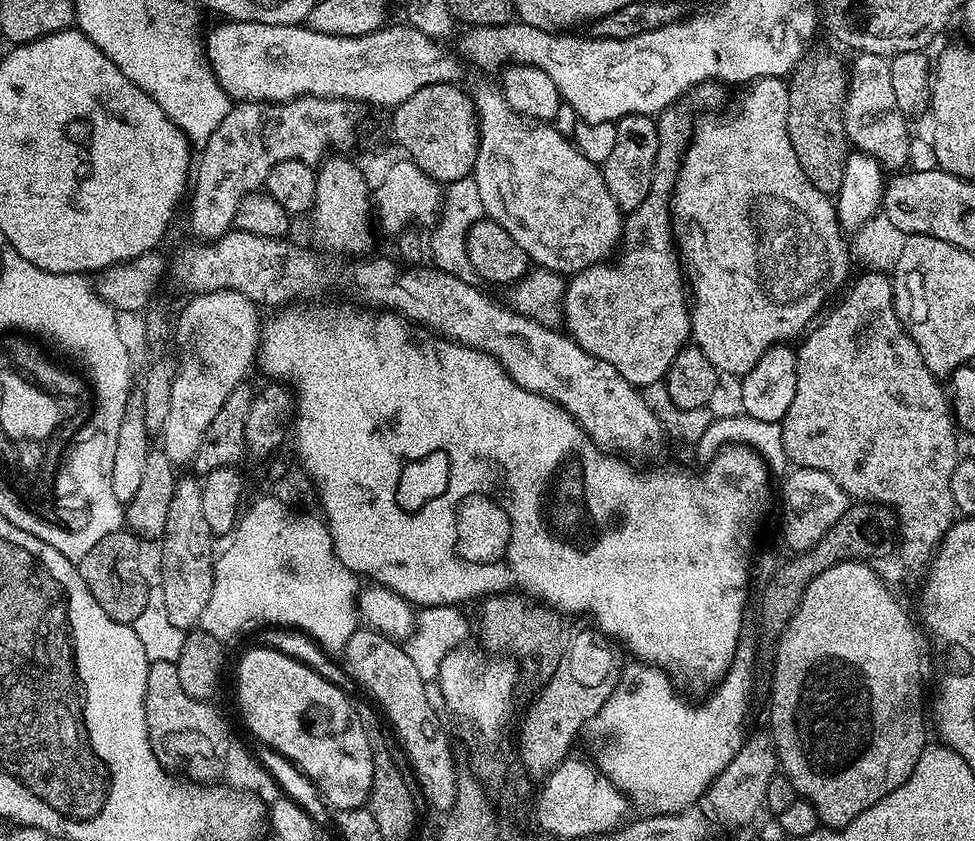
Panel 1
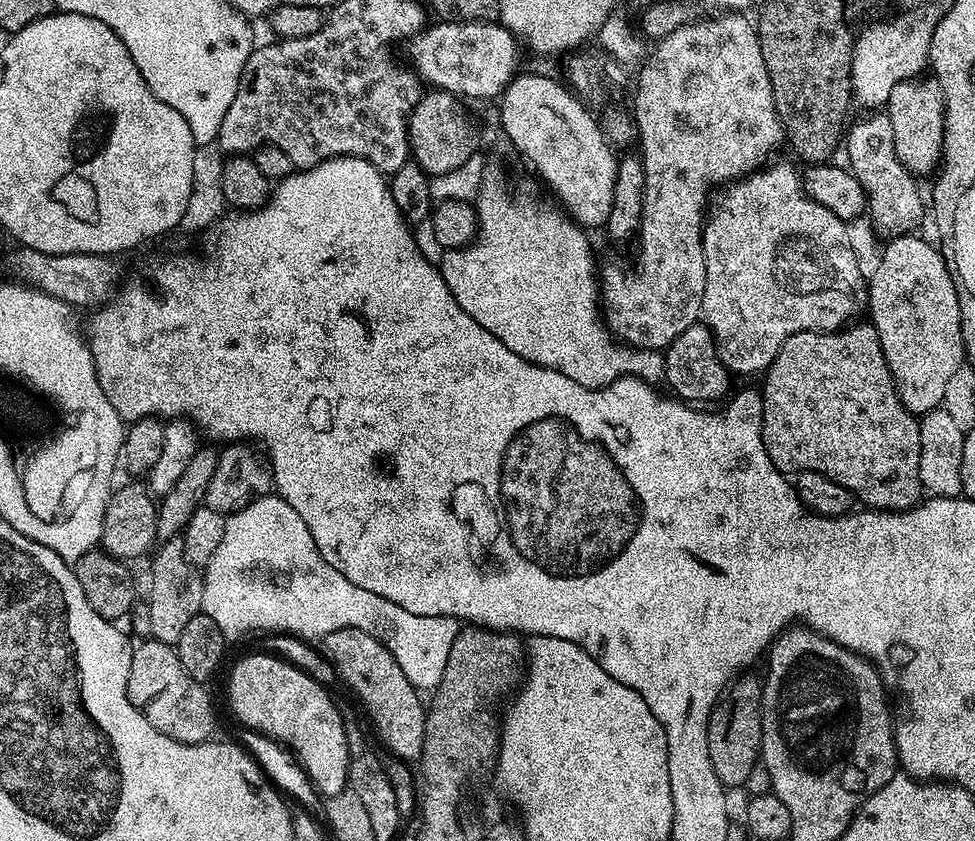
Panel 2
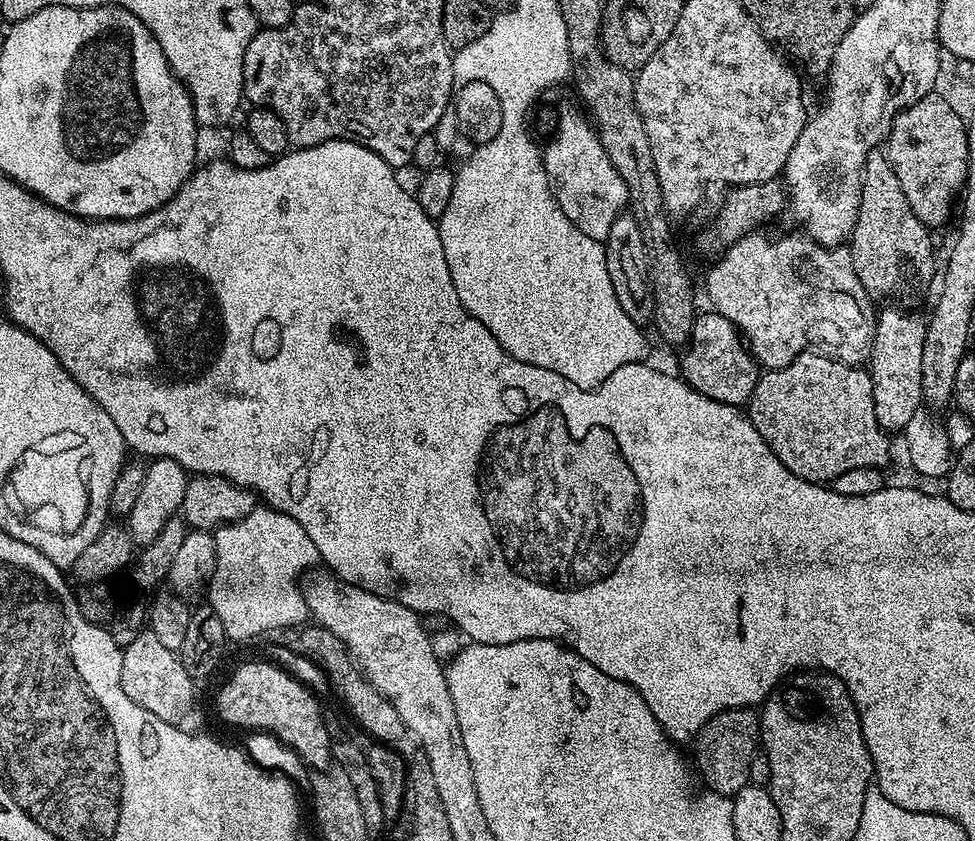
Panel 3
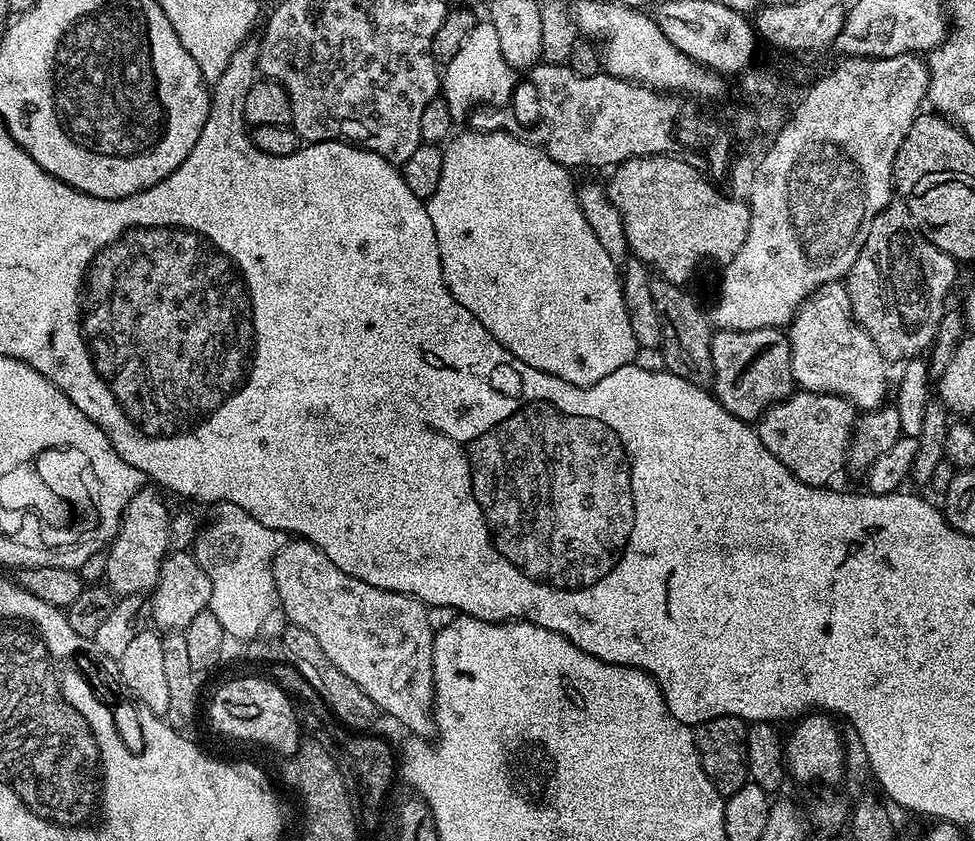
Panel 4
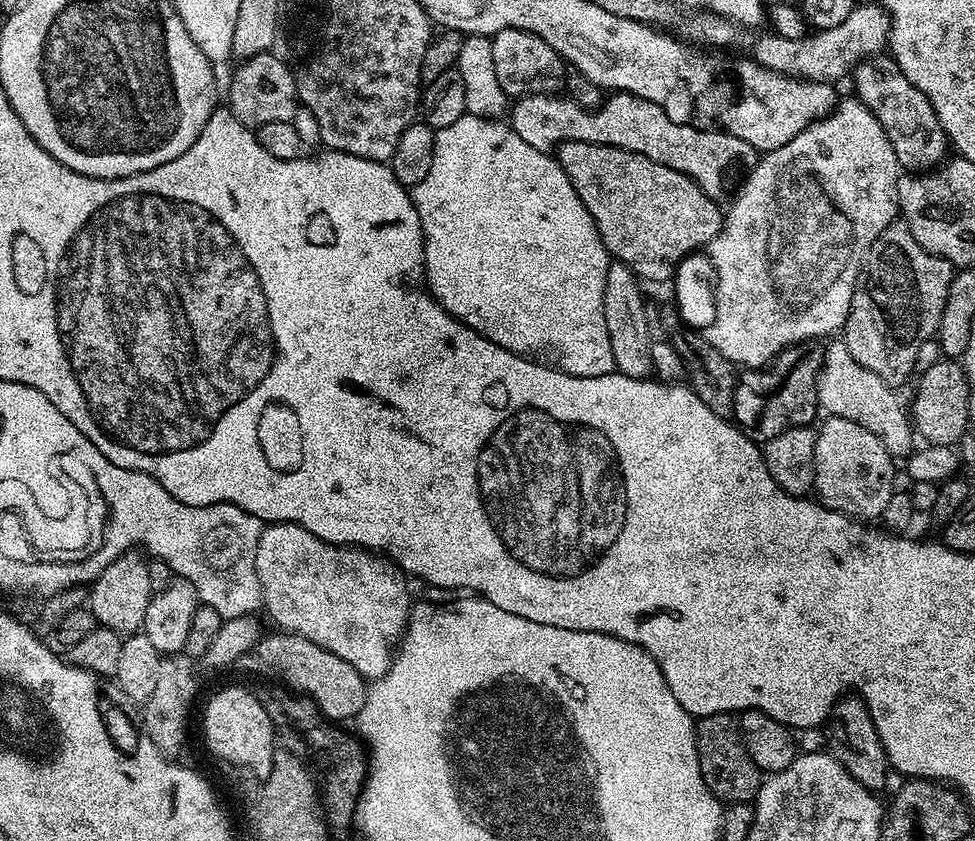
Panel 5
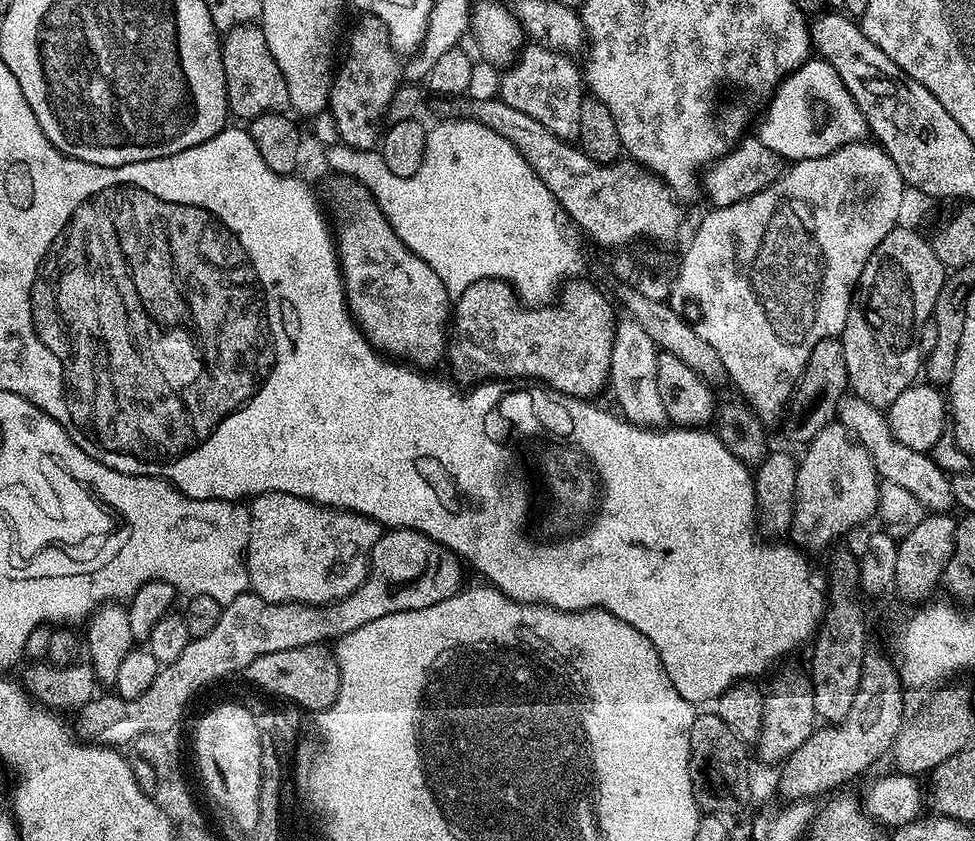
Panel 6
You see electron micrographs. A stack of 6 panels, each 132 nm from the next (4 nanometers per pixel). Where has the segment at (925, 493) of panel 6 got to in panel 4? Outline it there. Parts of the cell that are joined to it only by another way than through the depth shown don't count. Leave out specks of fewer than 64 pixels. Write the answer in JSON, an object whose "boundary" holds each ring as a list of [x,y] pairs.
{"boundary":[[[843,283],[823,284],[813,292],[792,317],[786,335],[792,351],[792,378],[803,391],[841,396],[857,410],[879,408],[885,403],[889,365],[878,354],[874,338],[853,318],[852,303]]]}

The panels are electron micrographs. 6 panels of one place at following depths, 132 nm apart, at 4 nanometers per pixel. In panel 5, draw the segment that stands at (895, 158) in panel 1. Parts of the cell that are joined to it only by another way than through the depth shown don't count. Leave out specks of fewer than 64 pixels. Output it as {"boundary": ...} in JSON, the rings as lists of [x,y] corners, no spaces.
{"boundary":[[[894,222],[886,226],[864,256],[850,314],[842,329],[846,350],[866,370],[874,370],[878,378],[900,386],[908,375],[913,375],[919,346],[937,335],[953,275],[954,265],[922,250],[907,224]]]}

